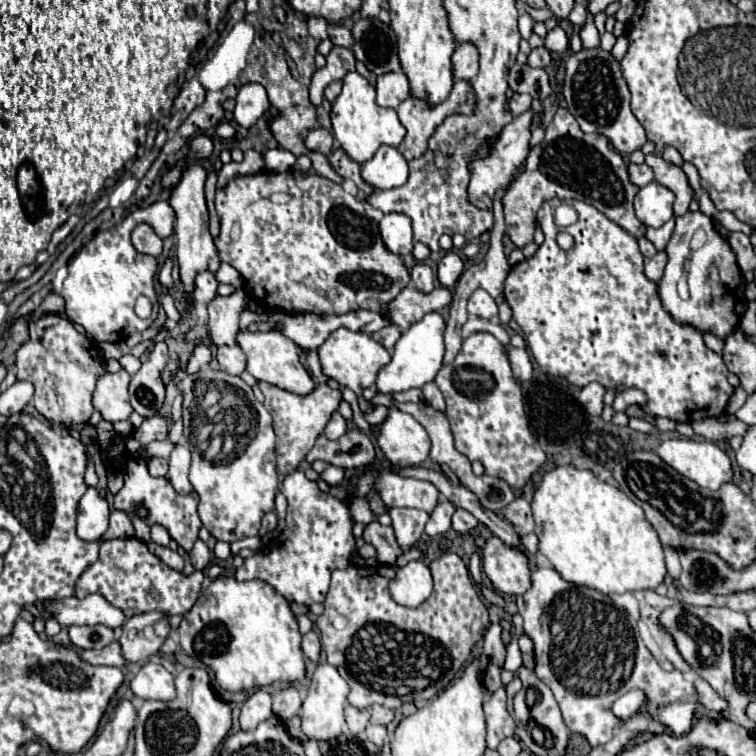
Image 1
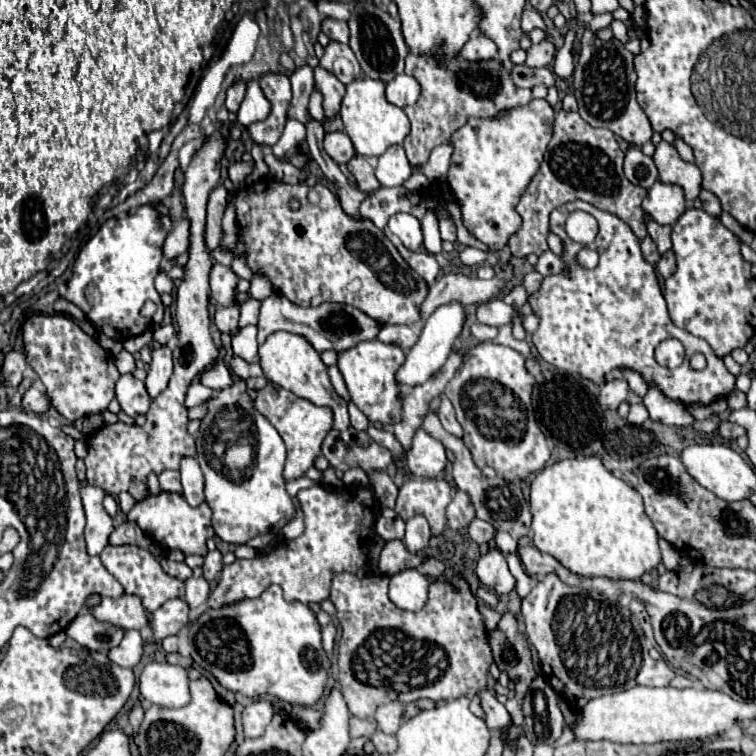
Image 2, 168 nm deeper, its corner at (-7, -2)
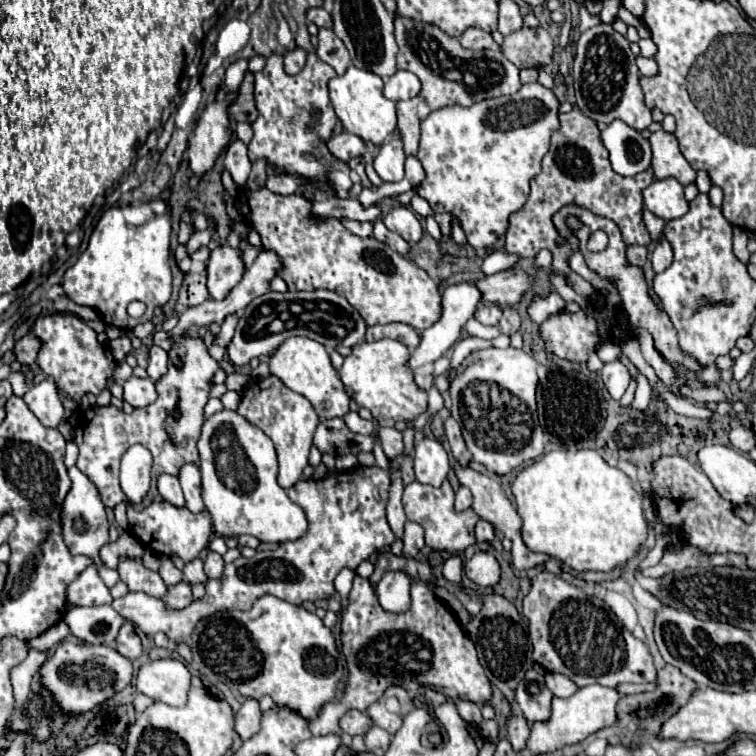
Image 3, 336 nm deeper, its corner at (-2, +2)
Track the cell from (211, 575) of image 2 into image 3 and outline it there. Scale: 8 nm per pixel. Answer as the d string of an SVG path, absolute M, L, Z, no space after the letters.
M208 552L206 560L204 560L204 572L208 578L220 578L222 576L222 568L224 568L224 560L220 554L216 552Z

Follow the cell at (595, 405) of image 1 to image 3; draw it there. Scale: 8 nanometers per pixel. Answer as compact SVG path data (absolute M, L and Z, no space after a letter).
M622 362L604 364L600 376L602 376L602 382L604 382L604 386L608 388L610 396L612 396L614 400L620 400L622 394L626 392L626 388L628 388L628 384L630 384L630 374L628 374L626 366L624 366Z

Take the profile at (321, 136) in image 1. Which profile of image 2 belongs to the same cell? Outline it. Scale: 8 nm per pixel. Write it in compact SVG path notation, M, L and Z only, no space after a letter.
M329 132L325 134L325 152L337 162L347 164L355 156L353 142L345 132Z

